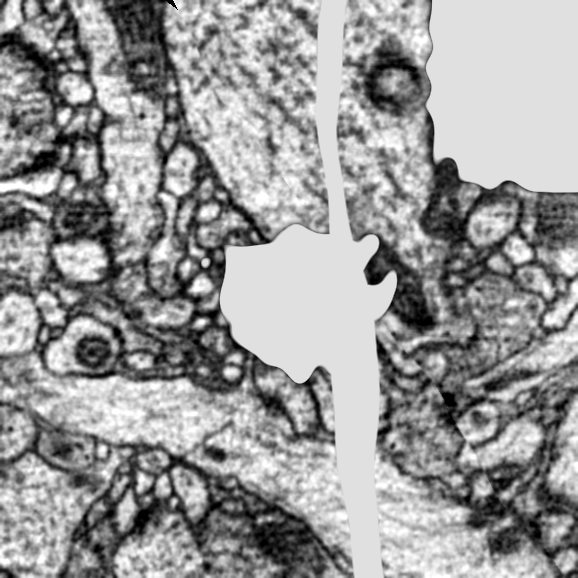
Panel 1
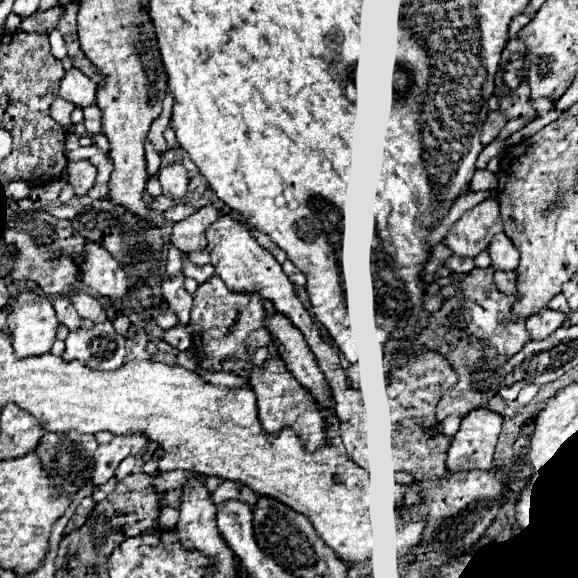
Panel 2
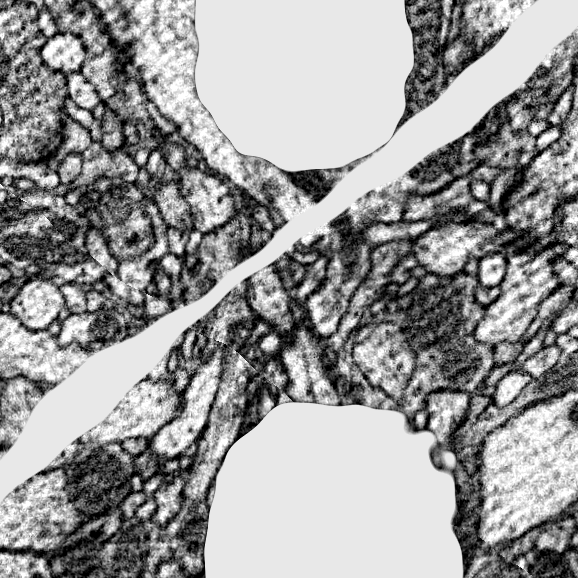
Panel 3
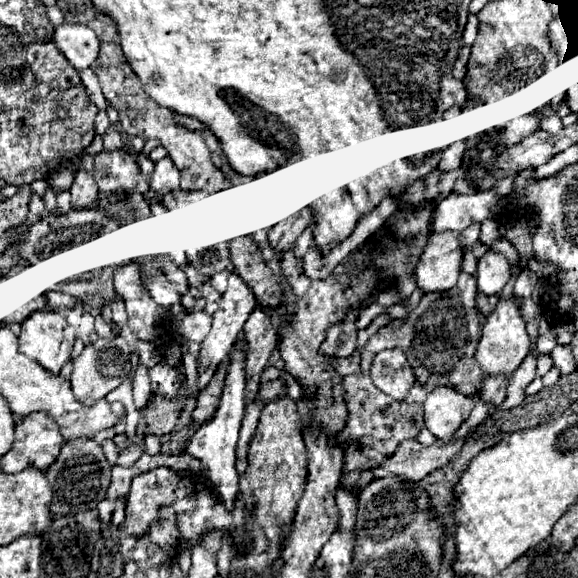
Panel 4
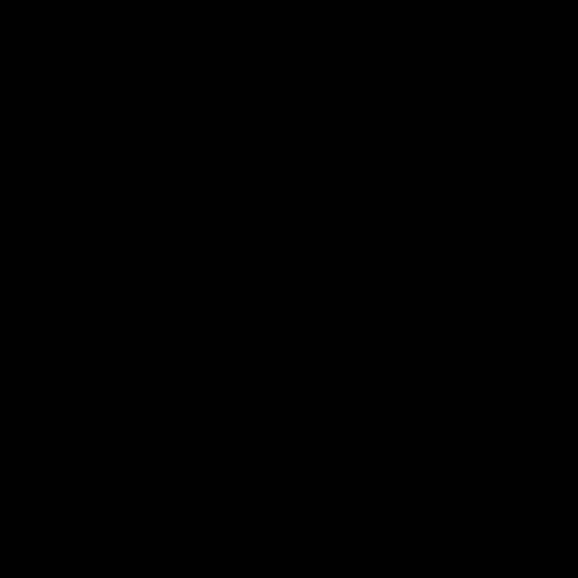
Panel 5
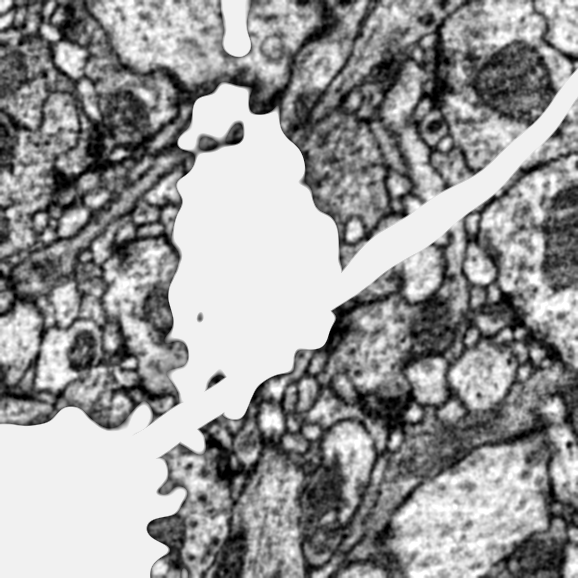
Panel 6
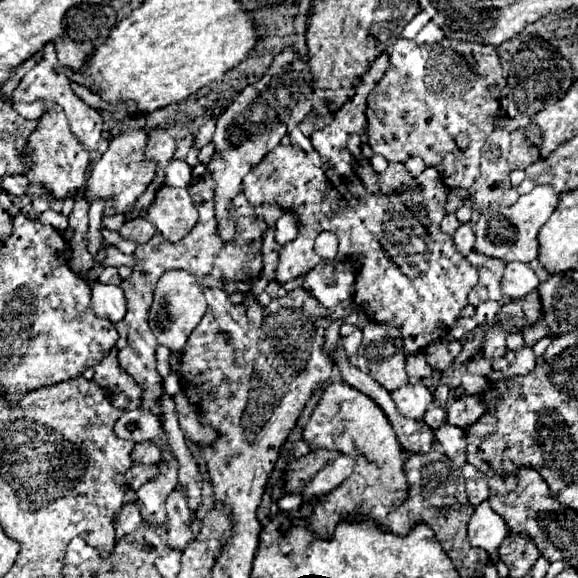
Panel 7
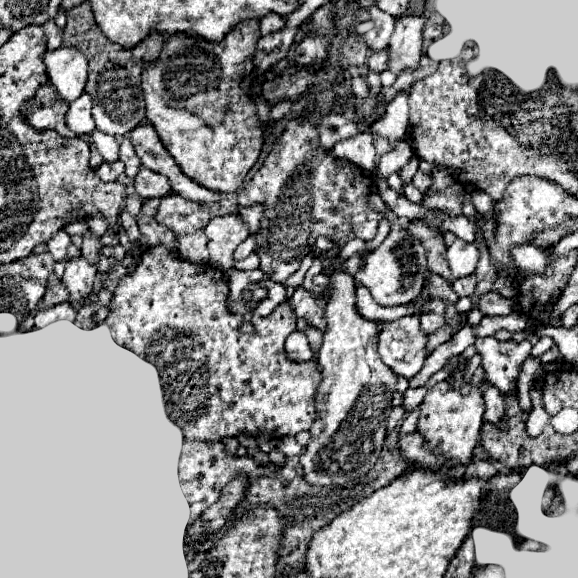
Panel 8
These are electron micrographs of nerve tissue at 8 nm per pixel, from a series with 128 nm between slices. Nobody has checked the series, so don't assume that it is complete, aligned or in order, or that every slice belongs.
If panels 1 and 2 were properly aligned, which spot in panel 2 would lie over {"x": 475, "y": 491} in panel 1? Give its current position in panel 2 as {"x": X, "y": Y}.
{"x": 466, "y": 492}

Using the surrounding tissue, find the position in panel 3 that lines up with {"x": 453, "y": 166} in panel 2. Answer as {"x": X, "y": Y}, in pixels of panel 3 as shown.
{"x": 447, "y": 181}

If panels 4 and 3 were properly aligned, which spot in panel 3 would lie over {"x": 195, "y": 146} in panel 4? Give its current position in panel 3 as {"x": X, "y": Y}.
{"x": 179, "y": 141}

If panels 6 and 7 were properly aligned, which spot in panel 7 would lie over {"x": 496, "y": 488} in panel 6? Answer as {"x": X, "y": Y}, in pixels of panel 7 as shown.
{"x": 109, "y": 86}

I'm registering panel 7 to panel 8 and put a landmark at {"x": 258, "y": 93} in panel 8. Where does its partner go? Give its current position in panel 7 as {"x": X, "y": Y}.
{"x": 303, "y": 487}

